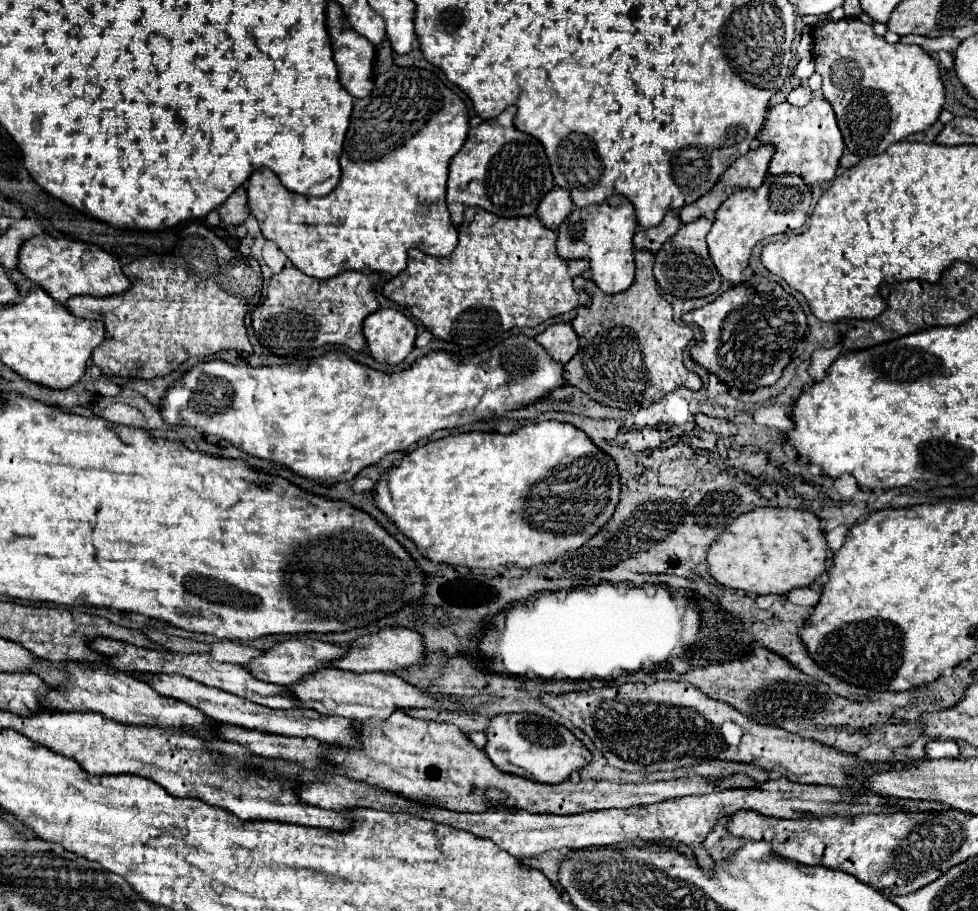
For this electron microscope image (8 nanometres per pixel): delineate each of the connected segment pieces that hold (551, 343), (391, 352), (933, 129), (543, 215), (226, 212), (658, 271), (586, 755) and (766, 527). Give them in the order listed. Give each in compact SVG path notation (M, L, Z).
M559 322L547 326L545 332L537 336L537 342L549 350L555 360L567 364L579 350L579 334L573 330L571 322Z
M379 308L365 318L363 334L375 360L399 364L415 346L417 326L395 308Z
M935 122L935 124L929 126L927 130L923 130L923 132L919 132L919 134L907 136L907 140L911 140L911 142L933 142L935 136L941 132L941 128L943 128L943 124L941 124L941 122Z
M555 186L553 192L549 192L545 196L545 200L541 200L539 208L537 208L537 216L541 218L541 222L547 228L559 228L559 224L569 216L569 212L575 208L569 192L565 188Z
M239 186L239 188L219 206L219 214L221 214L221 220L223 220L225 224L233 224L233 226L243 224L243 220L249 216L247 190L245 190L243 186Z
M701 216L689 224L683 224L679 232L667 240L661 250L655 254L655 278L663 292L679 296L679 298L701 298L707 294L713 294L721 286L721 276L711 262L705 236L711 230L711 220Z
M533 714L495 716L487 730L485 752L501 772L545 784L561 784L571 776L571 772L579 772L593 760L591 752L583 746L581 740L575 738L571 730L549 718Z
M755 508L747 514L741 514L709 548L707 560L711 576L733 590L745 590L753 594L787 594L799 586L813 584L829 568L831 550L821 530L821 520L811 510L795 508Z

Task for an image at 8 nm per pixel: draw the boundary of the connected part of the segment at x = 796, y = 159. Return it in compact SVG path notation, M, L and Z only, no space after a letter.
M813 98L807 106L801 108L791 106L789 102L771 108L759 138L761 142L771 142L777 146L777 152L773 154L769 164L771 174L799 174L803 180L807 180L809 186L831 182L835 178L839 158L845 150L835 112L823 98Z

